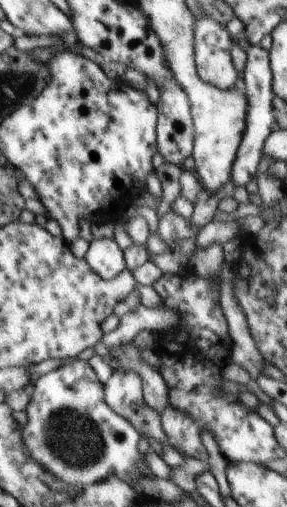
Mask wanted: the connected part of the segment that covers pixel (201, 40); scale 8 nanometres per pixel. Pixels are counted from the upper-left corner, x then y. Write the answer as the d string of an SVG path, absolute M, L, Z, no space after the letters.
M210 17L195 18L195 67L198 76L216 88L234 88L239 80L231 59L230 33Z

